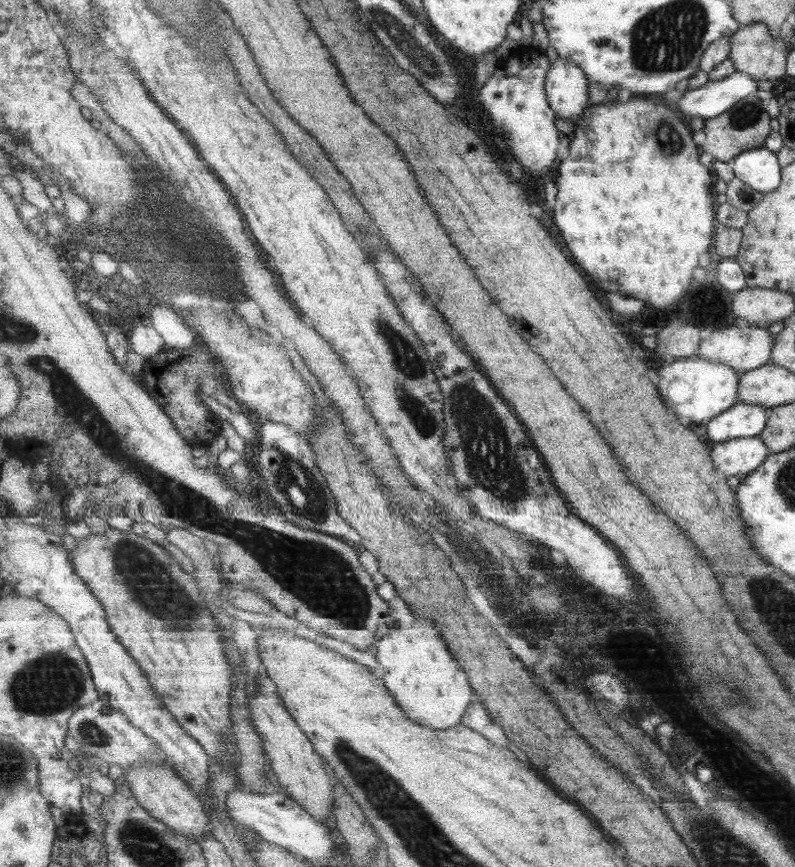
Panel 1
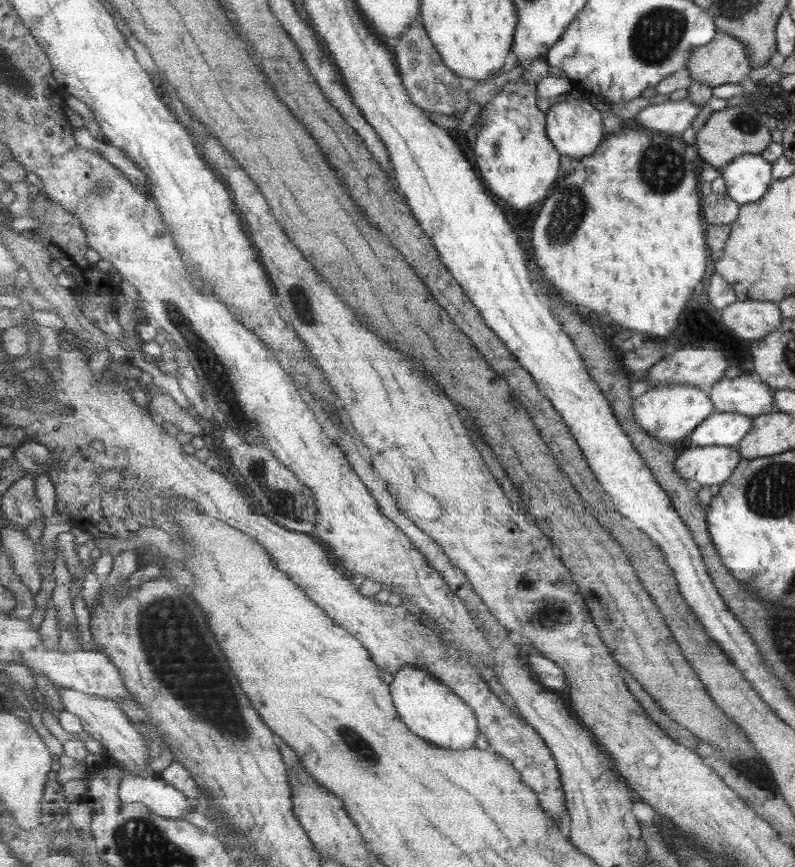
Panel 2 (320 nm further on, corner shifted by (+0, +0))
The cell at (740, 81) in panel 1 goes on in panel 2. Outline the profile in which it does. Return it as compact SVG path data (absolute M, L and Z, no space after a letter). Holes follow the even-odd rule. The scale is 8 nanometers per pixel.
M688 98L679 101L665 101L657 105L647 105L635 116L642 128L680 136L691 127L703 106L695 106Z

